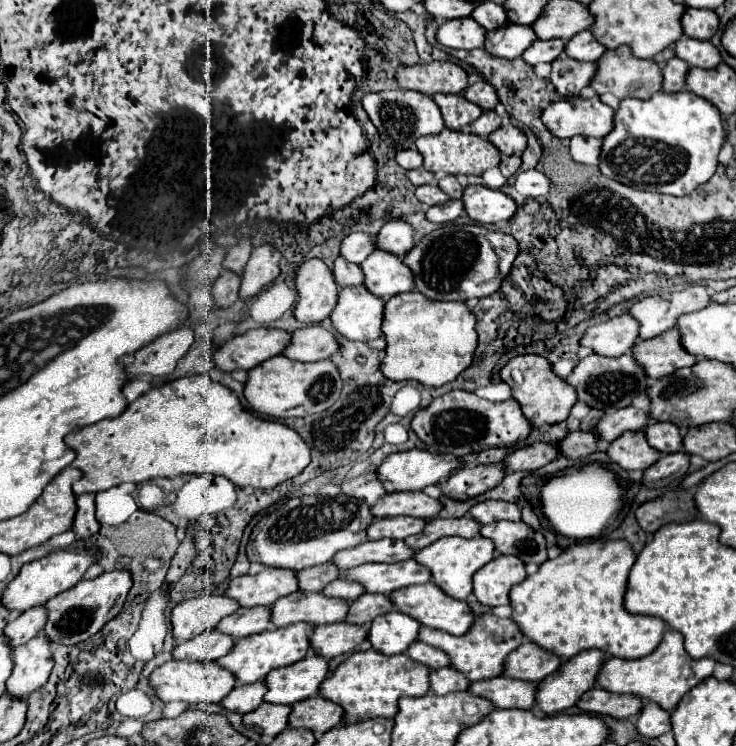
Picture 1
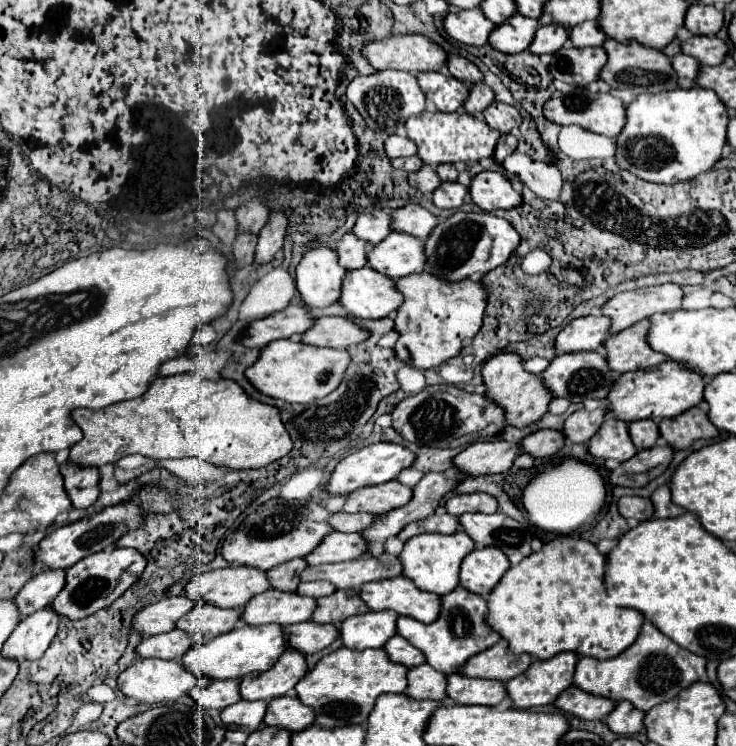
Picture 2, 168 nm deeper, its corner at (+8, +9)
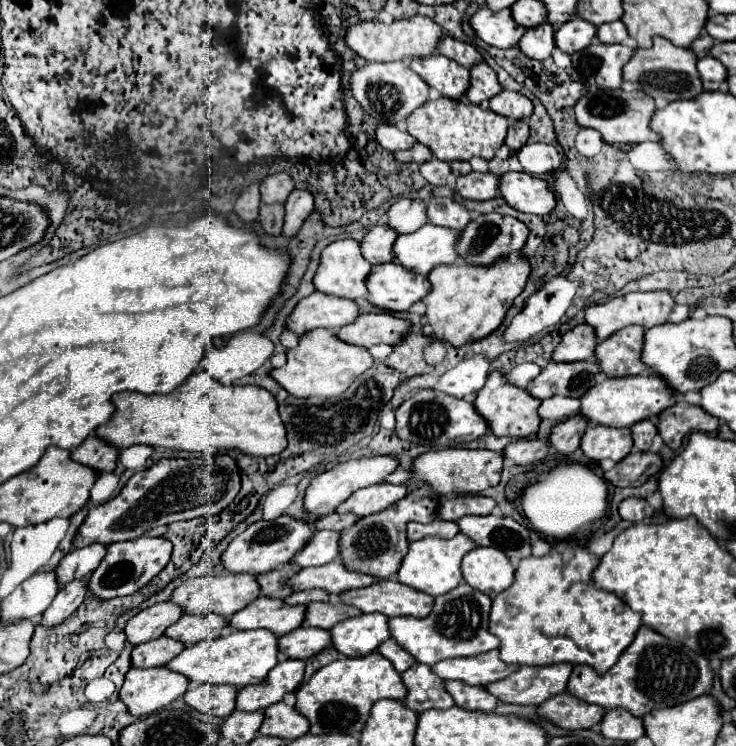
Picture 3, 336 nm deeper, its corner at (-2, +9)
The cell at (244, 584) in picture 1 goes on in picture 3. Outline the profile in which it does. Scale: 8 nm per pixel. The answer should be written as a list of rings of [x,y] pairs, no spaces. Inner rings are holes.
[[[228,573],[228,575],[204,575],[198,579],[186,579],[180,587],[176,587],[170,595],[170,601],[180,605],[184,613],[190,615],[220,615],[220,617],[230,617],[248,603],[252,603],[260,595],[260,587],[254,579],[254,575],[238,575],[238,573]]]

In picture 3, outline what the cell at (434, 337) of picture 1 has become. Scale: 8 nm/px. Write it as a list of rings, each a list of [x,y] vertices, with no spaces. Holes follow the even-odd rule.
[[[524,255],[504,257],[492,263],[492,267],[464,265],[440,265],[428,279],[432,291],[422,299],[426,305],[426,317],[432,327],[432,337],[448,341],[452,347],[462,347],[468,341],[482,339],[500,327],[512,301],[522,293],[530,275],[530,261]]]

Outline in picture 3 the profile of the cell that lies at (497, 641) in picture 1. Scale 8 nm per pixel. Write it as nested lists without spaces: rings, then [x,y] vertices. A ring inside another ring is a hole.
[[[460,583],[456,589],[438,595],[434,599],[430,615],[418,617],[392,617],[388,619],[390,637],[406,649],[416,661],[432,665],[448,657],[474,657],[486,651],[498,649],[500,641],[488,633],[490,597],[472,589],[468,583]]]

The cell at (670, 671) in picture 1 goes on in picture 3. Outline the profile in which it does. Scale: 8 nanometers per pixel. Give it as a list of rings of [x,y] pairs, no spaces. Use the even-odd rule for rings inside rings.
[[[640,627],[632,645],[620,655],[616,667],[598,675],[590,667],[574,667],[566,691],[580,701],[600,705],[604,709],[626,709],[634,717],[642,717],[652,709],[674,707],[710,693],[712,667],[706,657],[690,651],[674,639],[664,639],[660,633]]]

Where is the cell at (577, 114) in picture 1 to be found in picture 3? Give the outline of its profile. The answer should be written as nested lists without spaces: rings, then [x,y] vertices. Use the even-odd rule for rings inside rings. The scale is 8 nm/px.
[[[622,89],[616,91],[602,91],[602,93],[586,93],[574,107],[576,121],[582,127],[592,127],[604,135],[606,143],[622,145],[622,143],[642,143],[642,141],[660,141],[650,129],[652,115],[656,111],[656,103],[652,97],[644,93],[626,93]]]

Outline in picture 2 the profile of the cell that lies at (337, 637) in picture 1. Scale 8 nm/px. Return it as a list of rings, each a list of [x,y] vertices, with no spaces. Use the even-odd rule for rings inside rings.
[[[304,621],[296,625],[286,625],[284,635],[296,651],[308,655],[308,653],[318,653],[338,637],[338,627],[332,623],[314,623],[314,621]]]

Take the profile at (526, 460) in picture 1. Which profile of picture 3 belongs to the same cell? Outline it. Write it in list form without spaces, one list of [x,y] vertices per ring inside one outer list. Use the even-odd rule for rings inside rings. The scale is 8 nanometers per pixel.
[[[448,447],[448,449],[438,449],[438,451],[428,451],[412,461],[410,473],[418,479],[424,481],[436,495],[444,497],[446,493],[480,493],[488,487],[498,485],[500,481],[500,471],[504,465],[502,453],[496,451],[486,451],[486,449],[464,449],[464,447]]]

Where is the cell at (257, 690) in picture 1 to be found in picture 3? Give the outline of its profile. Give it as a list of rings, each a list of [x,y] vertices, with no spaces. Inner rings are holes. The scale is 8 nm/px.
[[[198,685],[184,693],[184,701],[200,713],[226,719],[236,707],[236,693],[238,693],[238,689],[228,687],[228,685],[224,685],[224,687]]]

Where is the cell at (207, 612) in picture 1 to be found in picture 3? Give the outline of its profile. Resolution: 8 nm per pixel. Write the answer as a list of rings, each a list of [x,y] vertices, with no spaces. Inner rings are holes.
[[[172,601],[156,603],[136,613],[132,619],[128,619],[124,627],[124,635],[132,645],[140,645],[140,643],[158,639],[180,617],[182,617],[182,609]]]

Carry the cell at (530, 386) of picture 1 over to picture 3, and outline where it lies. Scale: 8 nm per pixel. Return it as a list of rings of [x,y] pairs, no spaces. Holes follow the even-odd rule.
[[[492,371],[486,385],[478,391],[476,399],[474,399],[474,407],[478,411],[478,415],[490,425],[490,433],[498,435],[498,437],[528,437],[534,435],[538,431],[540,425],[540,417],[538,417],[538,407],[540,401],[534,399],[532,395],[528,395],[528,391],[514,387],[506,381],[506,377],[498,371]]]

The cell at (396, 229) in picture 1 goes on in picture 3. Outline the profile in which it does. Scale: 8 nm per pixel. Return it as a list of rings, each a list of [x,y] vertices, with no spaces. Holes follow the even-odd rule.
[[[434,197],[428,203],[428,221],[440,227],[462,231],[470,223],[470,211],[452,197]]]

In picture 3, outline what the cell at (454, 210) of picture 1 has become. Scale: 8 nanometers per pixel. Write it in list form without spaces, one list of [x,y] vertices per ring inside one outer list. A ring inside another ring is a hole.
[[[470,173],[462,175],[456,181],[454,191],[464,197],[464,199],[476,199],[476,201],[486,201],[494,199],[498,195],[498,181],[500,177],[494,173]]]

